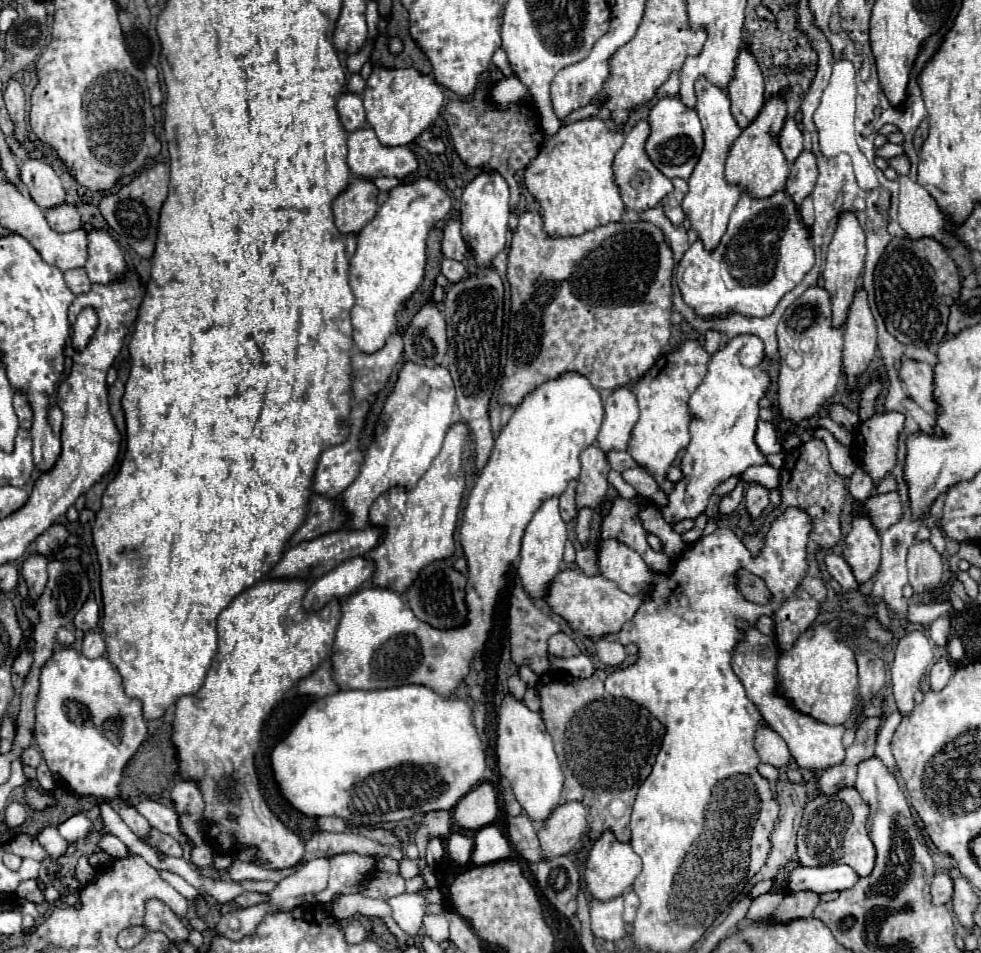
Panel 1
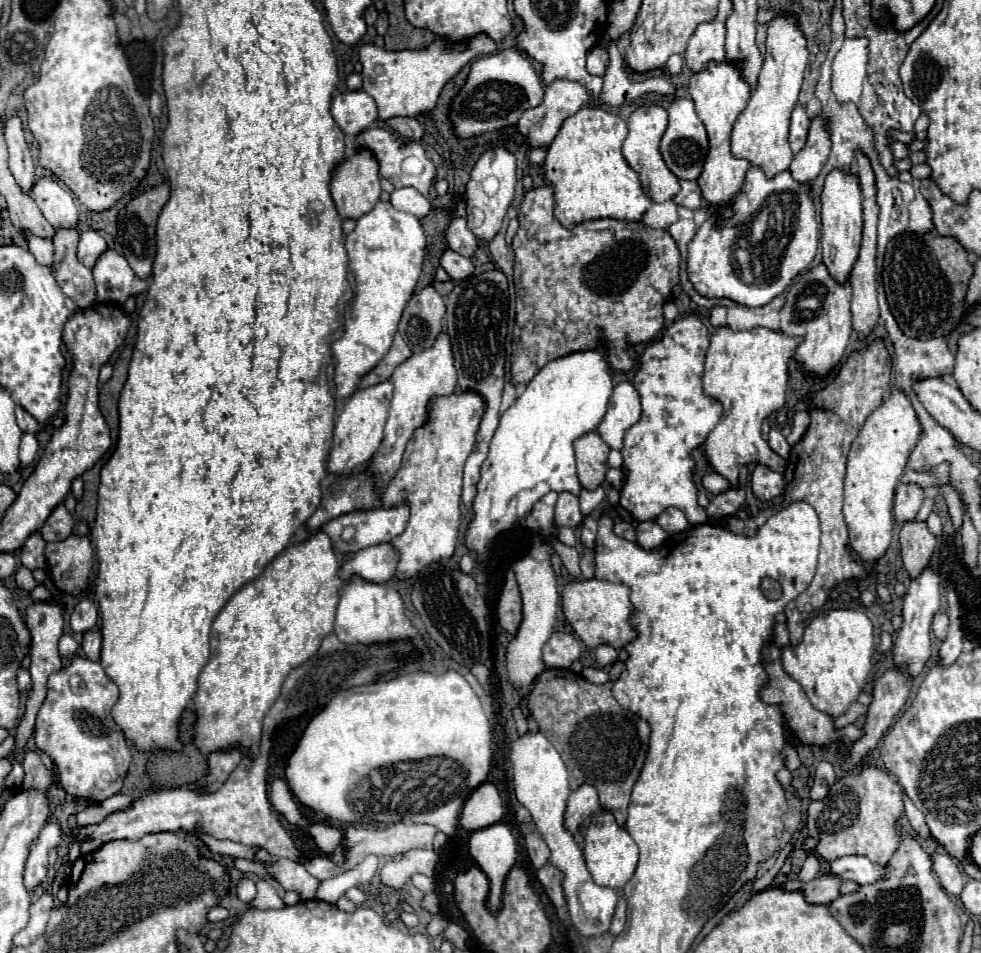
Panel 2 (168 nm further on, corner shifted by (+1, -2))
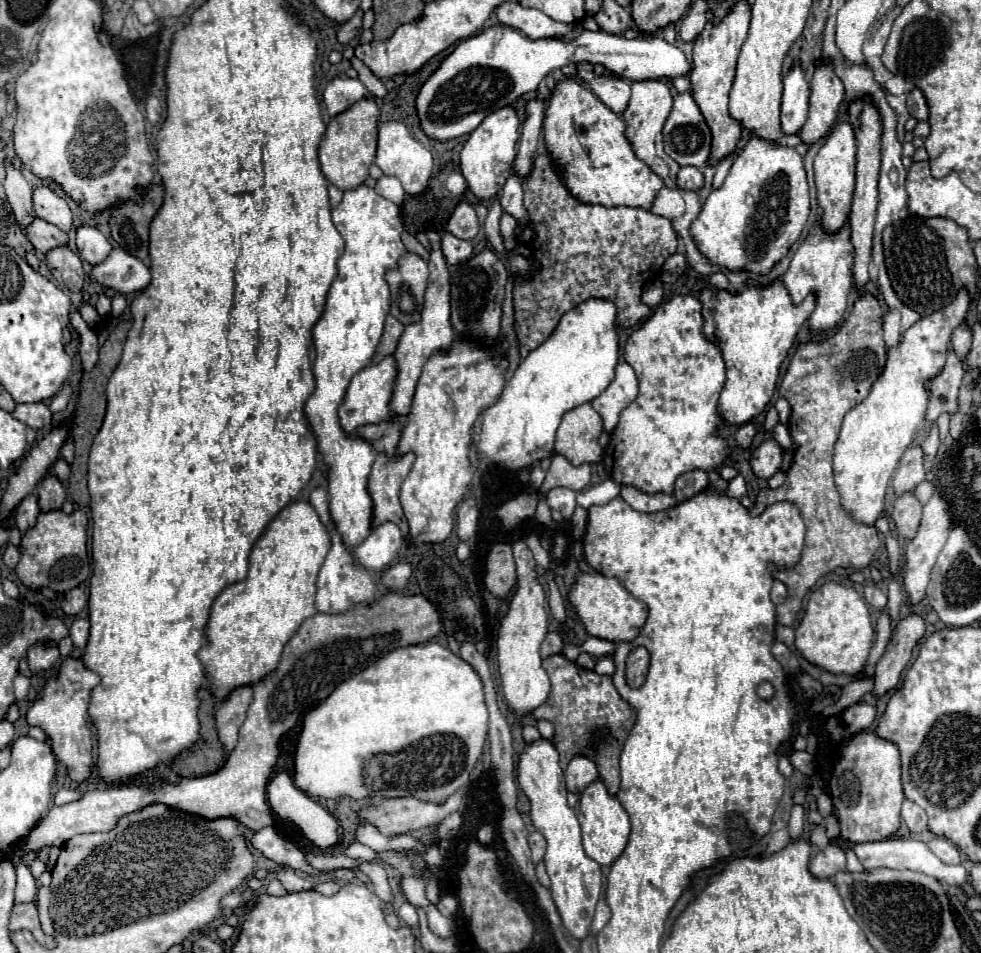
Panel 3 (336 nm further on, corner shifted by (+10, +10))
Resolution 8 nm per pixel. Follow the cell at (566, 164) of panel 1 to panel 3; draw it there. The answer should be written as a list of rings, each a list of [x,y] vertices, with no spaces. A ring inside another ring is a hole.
[[[566,79],[558,83],[556,91],[548,99],[548,109],[544,117],[544,139],[546,151],[558,169],[558,175],[570,195],[582,203],[598,203],[604,207],[642,207],[650,209],[654,195],[664,187],[646,163],[636,159],[630,143],[624,137],[624,121],[618,113],[608,109],[590,89],[582,87],[576,79]]]

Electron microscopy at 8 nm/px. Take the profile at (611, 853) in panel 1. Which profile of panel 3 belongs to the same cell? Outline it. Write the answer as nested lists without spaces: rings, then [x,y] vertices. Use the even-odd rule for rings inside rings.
[[[598,779],[592,785],[588,785],[580,795],[580,809],[578,809],[578,821],[582,827],[582,845],[584,853],[594,859],[602,867],[610,867],[620,853],[624,851],[630,835],[630,821],[622,805],[616,797],[610,797],[604,783]]]

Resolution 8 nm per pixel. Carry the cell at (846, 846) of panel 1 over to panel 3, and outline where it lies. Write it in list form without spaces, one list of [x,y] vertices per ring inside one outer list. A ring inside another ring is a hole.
[[[856,733],[842,749],[834,771],[836,781],[830,781],[830,795],[840,825],[840,841],[882,841],[898,831],[904,793],[900,783],[900,753],[892,741],[880,739],[874,733]]]

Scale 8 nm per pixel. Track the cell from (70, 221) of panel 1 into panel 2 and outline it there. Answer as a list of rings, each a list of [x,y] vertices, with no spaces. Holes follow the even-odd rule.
[[[57,229],[53,237],[55,245],[55,261],[53,261],[53,275],[67,297],[71,297],[77,307],[87,309],[95,305],[95,281],[91,275],[91,269],[87,269],[77,259],[77,241],[79,233],[77,229]]]

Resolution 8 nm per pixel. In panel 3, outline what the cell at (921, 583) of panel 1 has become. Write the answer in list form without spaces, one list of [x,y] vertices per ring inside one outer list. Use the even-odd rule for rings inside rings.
[[[904,493],[902,497],[896,497],[890,517],[896,525],[896,533],[910,541],[916,535],[922,519],[922,505],[916,501],[914,493]]]

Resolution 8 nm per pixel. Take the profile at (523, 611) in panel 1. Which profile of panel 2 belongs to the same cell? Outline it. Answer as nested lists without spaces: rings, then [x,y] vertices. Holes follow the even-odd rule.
[[[511,569],[505,575],[505,585],[497,603],[497,619],[499,619],[499,625],[511,635],[515,635],[521,623],[521,595]]]

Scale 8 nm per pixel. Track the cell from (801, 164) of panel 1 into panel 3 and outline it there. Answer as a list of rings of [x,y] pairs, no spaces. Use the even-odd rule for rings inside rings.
[[[818,65],[810,83],[810,111],[804,127],[798,131],[804,145],[814,145],[830,131],[840,103],[844,99],[844,85],[834,75],[832,67]]]

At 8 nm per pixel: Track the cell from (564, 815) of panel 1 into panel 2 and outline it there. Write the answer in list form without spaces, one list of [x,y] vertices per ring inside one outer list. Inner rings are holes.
[[[583,783],[579,789],[575,789],[569,795],[569,803],[567,803],[567,811],[565,811],[565,827],[569,827],[569,831],[577,831],[577,827],[589,815],[595,815],[599,809],[601,809],[601,805],[599,805],[599,795],[597,795],[595,787]]]

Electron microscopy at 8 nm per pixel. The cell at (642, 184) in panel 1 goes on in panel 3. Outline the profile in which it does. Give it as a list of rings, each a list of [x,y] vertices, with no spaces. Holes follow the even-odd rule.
[[[646,80],[631,83],[631,97],[628,107],[620,113],[620,117],[626,123],[626,139],[630,141],[634,153],[638,159],[642,159],[652,173],[656,173],[666,187],[676,189],[676,173],[678,173],[678,165],[674,159],[670,159],[664,149],[662,149],[662,125],[670,113],[672,107],[672,95],[670,95],[670,87],[665,80]]]

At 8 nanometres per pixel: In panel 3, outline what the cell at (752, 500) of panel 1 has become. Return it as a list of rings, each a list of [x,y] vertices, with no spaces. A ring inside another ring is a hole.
[[[766,439],[750,457],[750,467],[756,477],[770,479],[782,465],[782,447],[774,439]]]

